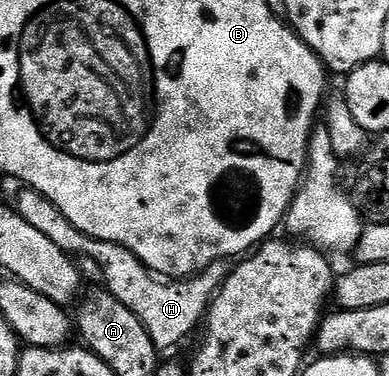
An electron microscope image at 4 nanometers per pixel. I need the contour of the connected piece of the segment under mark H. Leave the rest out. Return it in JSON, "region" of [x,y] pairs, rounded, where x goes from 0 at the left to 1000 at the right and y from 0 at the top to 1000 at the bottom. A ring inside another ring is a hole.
{"region":[[[77,503],[51,505],[44,559],[85,609],[116,620],[147,662],[175,673],[206,668],[213,678],[226,678],[249,707],[265,710],[265,742],[272,771],[285,777],[362,864],[383,886],[393,918],[409,926],[411,936],[429,939],[437,923],[458,918],[468,902],[481,902],[491,891],[491,878],[501,867],[509,872],[524,856],[532,819],[542,814],[542,801],[553,782],[563,777],[573,750],[589,729],[589,710],[581,697],[550,699],[545,710],[527,713],[512,729],[491,734],[486,742],[429,742],[422,747],[396,721],[360,694],[332,662],[321,662],[298,646],[234,636],[219,620],[208,620],[188,596],[172,585],[167,566],[136,535],[126,535],[105,513]]]}

